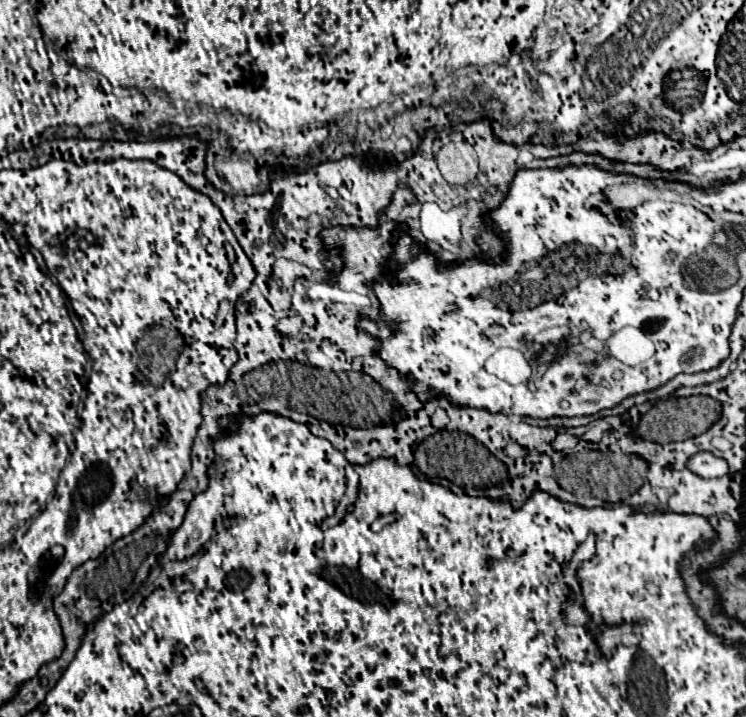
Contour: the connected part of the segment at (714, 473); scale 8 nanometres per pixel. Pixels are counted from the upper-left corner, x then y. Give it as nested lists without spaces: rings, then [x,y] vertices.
[[[708,452],[692,454],[692,458],[688,458],[688,468],[700,478],[718,478],[718,476],[728,474],[728,462]]]

